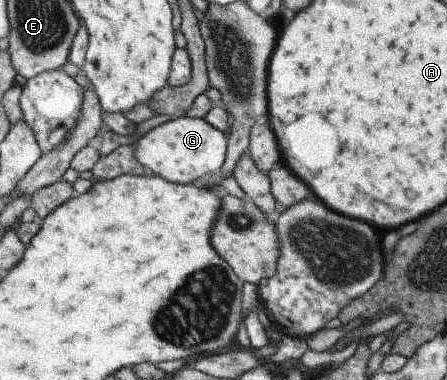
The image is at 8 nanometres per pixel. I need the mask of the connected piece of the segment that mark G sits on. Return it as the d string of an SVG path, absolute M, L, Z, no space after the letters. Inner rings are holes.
M174 118L151 129L133 147L136 148L137 158L149 169L149 173L161 175L177 184L189 184L207 178L207 174L221 170L228 158L227 136L202 118Z

